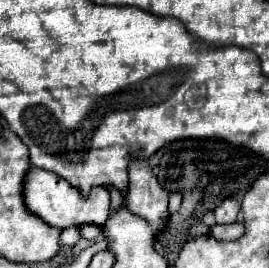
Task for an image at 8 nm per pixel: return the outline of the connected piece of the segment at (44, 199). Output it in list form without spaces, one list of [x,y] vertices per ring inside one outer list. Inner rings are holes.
[[[32,167],[32,171],[24,177],[22,187],[26,209],[32,215],[38,215],[42,221],[46,221],[52,227],[66,229],[66,227],[78,227],[84,223],[92,223],[98,227],[104,227],[108,219],[108,207],[110,207],[110,195],[108,191],[100,191],[100,195],[92,195],[92,199],[80,199],[80,191],[76,191],[68,181],[60,179],[56,173]]]

